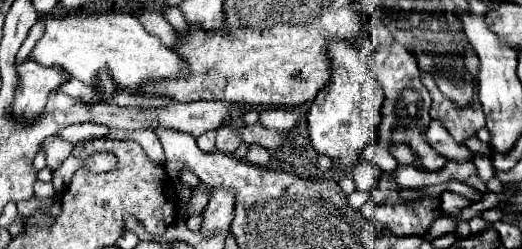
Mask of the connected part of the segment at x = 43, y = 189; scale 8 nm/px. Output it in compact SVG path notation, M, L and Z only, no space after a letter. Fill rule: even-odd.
M37 181L37 183L34 184L34 196L39 198L54 198L56 191L55 187L53 187L53 183Z

